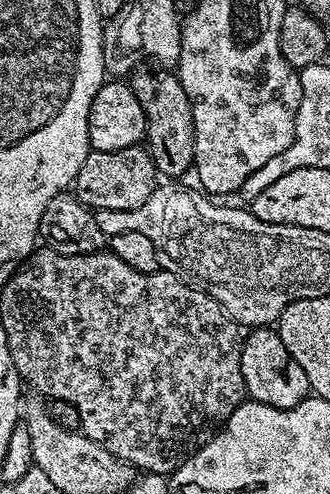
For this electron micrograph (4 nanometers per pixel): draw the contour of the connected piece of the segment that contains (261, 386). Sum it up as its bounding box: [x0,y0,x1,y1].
[241,328,310,410]

